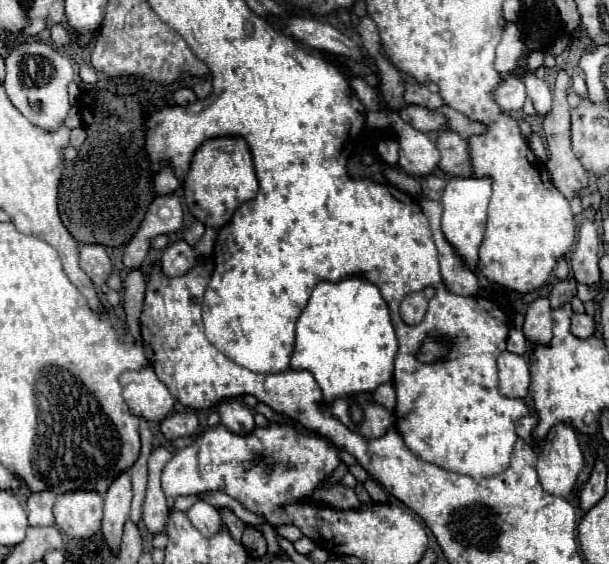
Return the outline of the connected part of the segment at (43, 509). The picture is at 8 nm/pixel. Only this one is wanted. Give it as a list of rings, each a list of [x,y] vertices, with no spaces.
[[[40,492],[32,494],[28,498],[28,522],[30,526],[52,526],[52,506],[54,506],[54,494],[52,492]]]

